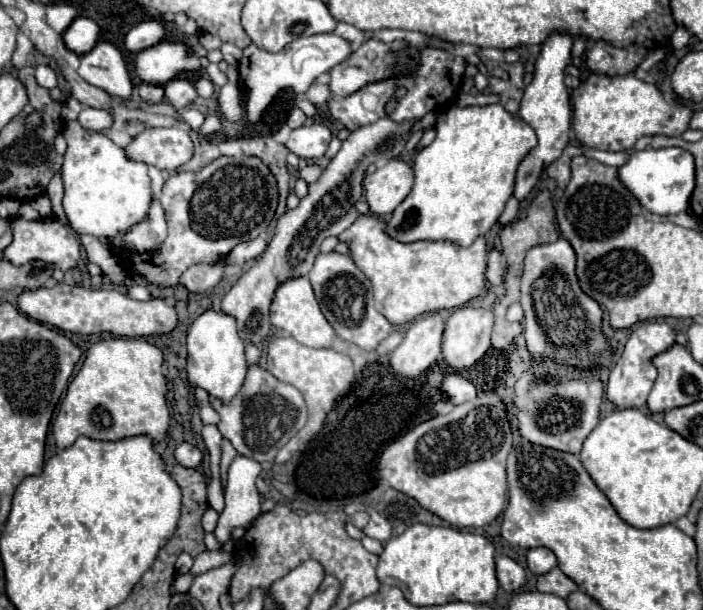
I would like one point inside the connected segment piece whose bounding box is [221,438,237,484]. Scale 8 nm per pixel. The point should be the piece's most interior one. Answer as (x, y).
(227, 453)

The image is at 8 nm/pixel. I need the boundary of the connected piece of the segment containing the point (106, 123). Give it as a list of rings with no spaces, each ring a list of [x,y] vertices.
[[[83,108],[77,116],[77,122],[91,132],[101,132],[107,130],[113,124],[113,116],[107,110],[97,110],[97,108]]]

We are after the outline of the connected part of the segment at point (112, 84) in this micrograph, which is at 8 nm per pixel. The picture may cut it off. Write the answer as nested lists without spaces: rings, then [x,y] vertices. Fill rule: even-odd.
[[[97,42],[97,46],[81,56],[79,76],[111,96],[129,98],[131,78],[121,52],[109,42]]]

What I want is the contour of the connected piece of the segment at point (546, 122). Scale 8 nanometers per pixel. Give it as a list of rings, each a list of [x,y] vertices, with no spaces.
[[[551,32],[547,40],[541,44],[541,54],[535,60],[535,72],[533,82],[527,86],[525,96],[521,100],[519,118],[525,120],[529,126],[533,126],[539,144],[533,148],[517,170],[515,180],[515,198],[523,200],[533,190],[535,182],[539,180],[541,172],[561,156],[563,148],[569,144],[569,126],[571,126],[571,102],[569,102],[569,90],[565,86],[565,68],[571,64],[571,50],[573,50],[573,36],[567,32]]]

